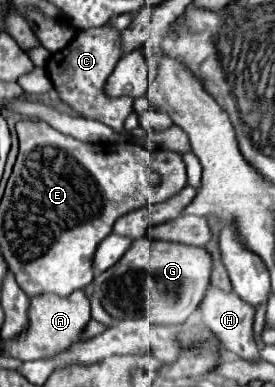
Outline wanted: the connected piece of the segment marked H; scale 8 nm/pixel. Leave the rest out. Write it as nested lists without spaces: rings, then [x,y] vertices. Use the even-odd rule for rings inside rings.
[[[209,286],[203,302],[199,304],[199,312],[201,312],[203,324],[229,352],[233,352],[245,360],[257,360],[259,358],[259,350],[255,344],[255,336],[253,336],[255,308],[251,308],[251,304],[243,304],[243,300],[239,300],[239,296],[235,296],[235,292],[225,294],[225,292]]]

